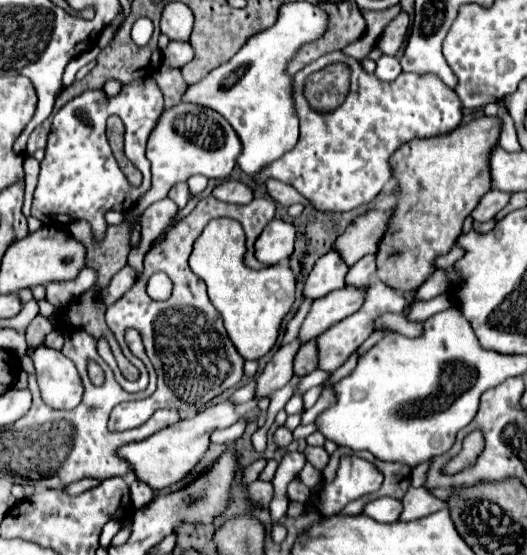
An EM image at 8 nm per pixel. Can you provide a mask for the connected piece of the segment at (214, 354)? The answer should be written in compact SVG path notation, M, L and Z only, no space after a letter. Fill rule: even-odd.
M206 196L198 202L198 206L180 222L176 222L164 236L162 242L158 242L148 256L144 258L144 274L134 282L134 286L106 310L106 324L114 332L114 336L122 342L124 330L126 328L136 328L144 340L146 354L158 374L158 390L150 396L140 401L130 401L121 403L112 410L110 414L110 428L112 430L128 430L136 428L142 422L146 422L158 408L176 408L182 410L182 404L202 404L216 394L238 386L244 378L244 358L238 354L234 344L230 342L224 326L222 326L222 316L216 312L216 308L210 304L210 298L206 294L206 284L190 270L188 266L188 256L192 252L194 240L200 236L202 228L218 216L228 216L234 218L242 224L246 232L246 246L252 252L252 266L254 270L268 268L268 264L262 264L254 256L254 242L262 234L264 226L276 216L276 202L272 198L256 198L246 206L238 204L228 204L222 202L214 196ZM154 272L166 272L168 278L174 284L172 296L166 302L156 302L146 294L146 282ZM186 366L186 370L182 370ZM190 366L204 368L204 378L198 376L194 370L188 370ZM190 380L210 380L200 384L192 384ZM190 398L192 400L186 400Z

